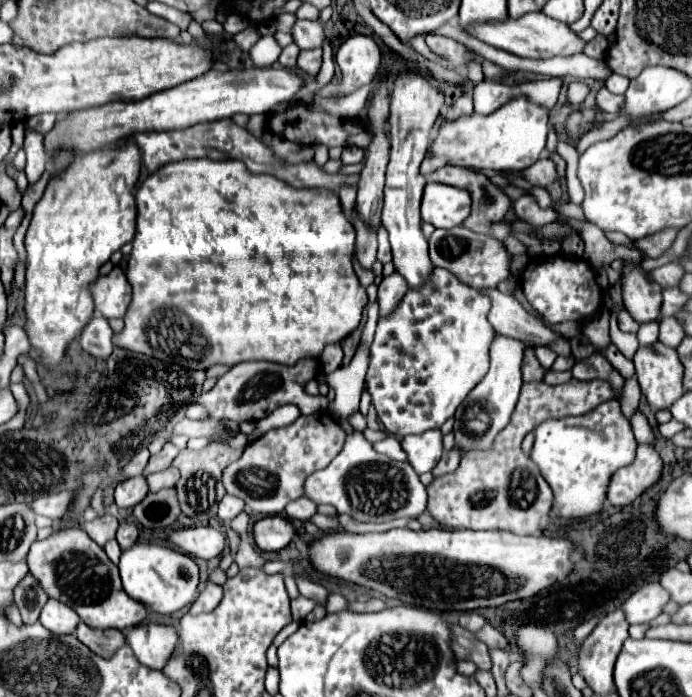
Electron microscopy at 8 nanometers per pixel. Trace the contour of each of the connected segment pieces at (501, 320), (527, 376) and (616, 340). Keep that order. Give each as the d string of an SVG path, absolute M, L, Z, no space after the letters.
M496 288L482 290L492 300L492 308L488 312L488 322L496 330L496 334L504 334L516 340L530 340L534 346L546 346L558 334L546 328L538 318L528 314L524 306L510 294L502 294Z
M526 348L524 350L524 360L522 360L522 378L524 378L524 382L536 382L536 380L542 380L542 376L544 376L544 368L536 360L534 350Z
M616 316L610 318L610 338L612 338L612 344L628 358L632 360L636 350L638 350L638 340L636 340L636 334L626 334L618 328L616 324Z

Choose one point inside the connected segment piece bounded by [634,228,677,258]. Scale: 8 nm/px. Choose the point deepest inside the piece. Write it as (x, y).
(655, 245)

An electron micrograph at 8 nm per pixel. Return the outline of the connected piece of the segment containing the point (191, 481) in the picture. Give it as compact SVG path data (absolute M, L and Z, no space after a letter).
M210 444L206 446L202 452L188 452L182 450L176 460L172 462L172 466L176 466L180 470L180 480L176 482L176 494L178 494L178 502L180 502L180 510L184 516L192 518L196 526L204 526L210 520L216 518L216 510L220 500L224 498L226 490L222 486L222 470L238 460L242 456L244 450L236 450L236 448L228 448L226 444Z

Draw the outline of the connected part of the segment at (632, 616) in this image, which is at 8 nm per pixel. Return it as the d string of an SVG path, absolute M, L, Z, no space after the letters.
M650 582L622 604L622 612L628 624L646 624L662 612L668 598L668 592L658 582Z

